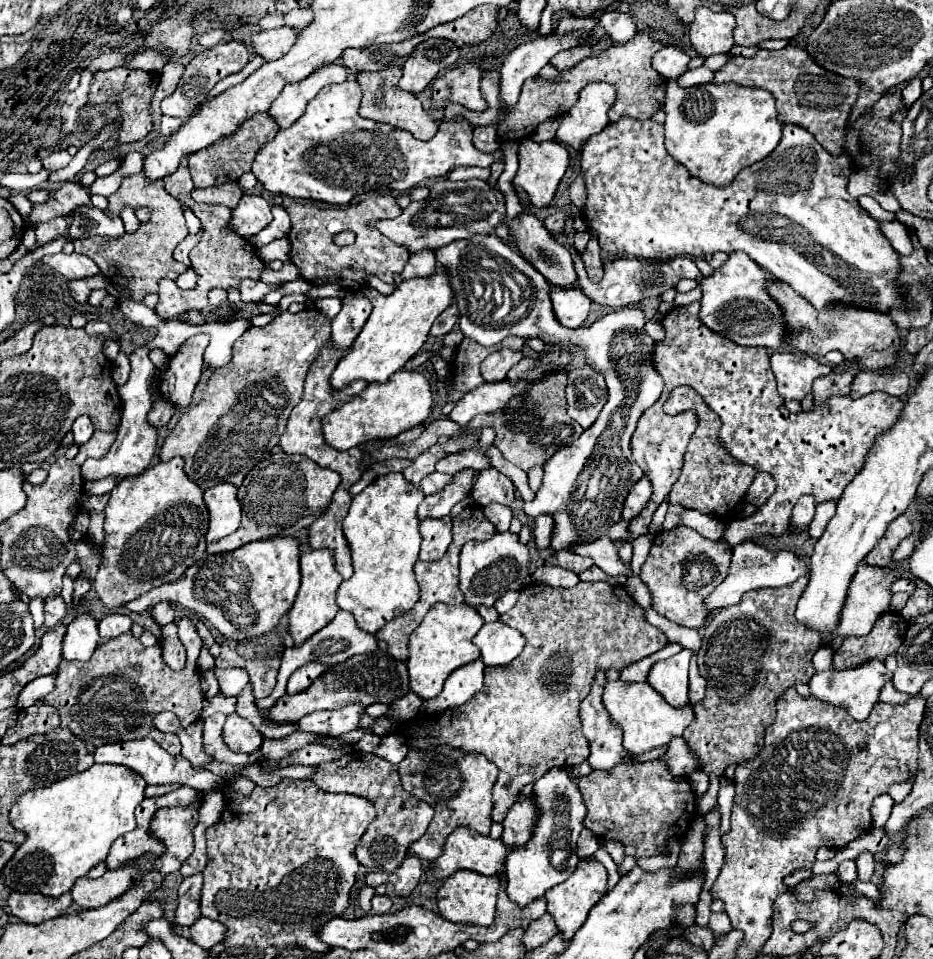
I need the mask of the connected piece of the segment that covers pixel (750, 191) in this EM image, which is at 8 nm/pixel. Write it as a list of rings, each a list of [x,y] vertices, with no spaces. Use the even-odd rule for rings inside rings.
[[[621,119],[619,123],[607,125],[601,133],[589,137],[583,145],[581,145],[581,171],[583,171],[583,179],[585,179],[585,187],[587,187],[587,207],[585,207],[585,219],[587,223],[597,231],[599,235],[599,245],[603,251],[607,253],[619,253],[619,255],[633,255],[633,257],[643,257],[643,259],[655,259],[655,261],[667,261],[669,257],[701,257],[701,255],[711,255],[715,251],[723,251],[723,253],[731,253],[731,251],[745,251],[759,267],[767,269],[775,279],[787,283],[793,287],[795,293],[799,293],[803,299],[807,299],[811,305],[815,305],[815,309],[825,309],[825,305],[831,299],[839,299],[841,303],[847,305],[855,305],[855,307],[867,307],[867,309],[875,309],[879,313],[895,307],[895,305],[903,305],[903,297],[899,295],[899,289],[895,289],[895,277],[899,275],[899,257],[897,251],[891,247],[891,243],[885,239],[885,235],[879,231],[879,223],[863,209],[859,207],[857,199],[851,197],[847,193],[847,177],[853,171],[853,163],[849,159],[847,153],[843,153],[841,157],[833,157],[829,155],[817,141],[815,137],[801,129],[799,125],[785,125],[783,127],[783,137],[781,143],[775,147],[775,151],[765,157],[763,161],[745,167],[731,185],[727,187],[715,187],[709,183],[699,181],[697,177],[691,177],[685,169],[685,165],[681,165],[679,161],[675,161],[663,145],[663,125],[655,123],[655,121],[631,121],[631,119]]]

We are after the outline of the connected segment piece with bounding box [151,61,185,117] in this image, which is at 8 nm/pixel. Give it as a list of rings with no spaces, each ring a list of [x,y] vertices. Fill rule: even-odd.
[[[169,61],[169,63],[163,67],[161,79],[159,79],[159,87],[157,87],[157,91],[153,93],[153,97],[151,97],[151,111],[153,111],[157,117],[161,115],[159,103],[161,103],[169,93],[175,91],[175,87],[177,87],[183,71],[185,71],[185,65],[177,65],[175,61]]]

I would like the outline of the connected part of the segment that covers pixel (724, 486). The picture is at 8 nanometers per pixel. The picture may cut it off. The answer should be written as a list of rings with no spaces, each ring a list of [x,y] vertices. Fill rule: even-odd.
[[[675,387],[667,399],[667,405],[677,405],[683,403],[687,409],[693,409],[699,417],[699,427],[693,433],[687,453],[685,453],[685,463],[681,477],[675,481],[671,493],[669,493],[669,503],[677,503],[685,509],[695,509],[705,515],[715,515],[721,519],[727,519],[731,511],[739,507],[739,503],[745,497],[745,491],[749,489],[753,477],[757,475],[755,469],[751,469],[745,463],[735,461],[719,443],[719,427],[721,419],[715,411],[707,407],[707,403],[689,387]]]

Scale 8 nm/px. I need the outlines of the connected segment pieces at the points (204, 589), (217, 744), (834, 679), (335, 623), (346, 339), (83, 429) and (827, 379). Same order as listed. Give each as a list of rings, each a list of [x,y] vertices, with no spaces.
[[[271,537],[247,543],[235,551],[207,555],[203,561],[191,565],[179,581],[151,589],[123,607],[143,613],[159,601],[177,603],[201,615],[227,639],[243,641],[263,635],[279,623],[297,597],[299,581],[299,541],[295,537]]]
[[[213,713],[201,721],[203,721],[203,745],[209,757],[215,757],[215,761],[225,761],[229,765],[247,763],[247,755],[231,753],[227,751],[227,745],[223,745],[223,737],[221,737],[223,721],[225,721],[223,713]]]
[[[865,661],[863,665],[855,667],[855,669],[845,669],[845,671],[823,671],[823,673],[815,673],[809,687],[811,687],[811,695],[819,701],[831,703],[835,707],[845,707],[847,713],[855,719],[855,721],[865,721],[873,709],[873,705],[877,703],[879,697],[879,689],[885,681],[891,679],[891,671],[885,667],[883,661]]]
[[[339,611],[339,613],[335,615],[335,619],[331,621],[331,625],[327,625],[327,627],[323,627],[319,633],[315,633],[315,637],[311,637],[311,641],[305,641],[299,649],[291,647],[291,649],[285,649],[285,651],[283,651],[283,659],[281,659],[281,667],[279,667],[279,675],[277,675],[277,685],[275,685],[273,693],[271,693],[269,697],[265,697],[265,699],[255,699],[255,705],[257,705],[257,709],[261,709],[261,711],[269,709],[269,707],[271,707],[271,701],[277,701],[279,697],[283,697],[285,685],[287,685],[287,677],[291,677],[291,673],[293,673],[295,669],[299,669],[299,667],[303,667],[303,665],[307,665],[307,663],[311,663],[311,661],[317,661],[317,663],[323,663],[323,665],[335,665],[335,663],[339,663],[339,661],[345,661],[347,657],[361,655],[361,653],[371,653],[371,651],[375,651],[375,649],[377,649],[377,639],[375,639],[375,635],[365,633],[365,631],[357,625],[357,621],[355,621],[355,617],[353,617],[351,613]]]
[[[361,291],[343,297],[339,315],[331,320],[331,341],[336,349],[347,349],[363,329],[373,305]]]
[[[87,415],[83,417],[77,417],[75,423],[73,423],[73,435],[75,435],[75,443],[77,445],[83,445],[87,443],[87,439],[93,435],[93,425],[91,425],[91,419]]]
[[[831,371],[829,375],[817,377],[811,385],[811,391],[815,401],[825,401],[827,397],[833,397],[833,395],[849,395],[851,381],[853,381],[853,373]]]

